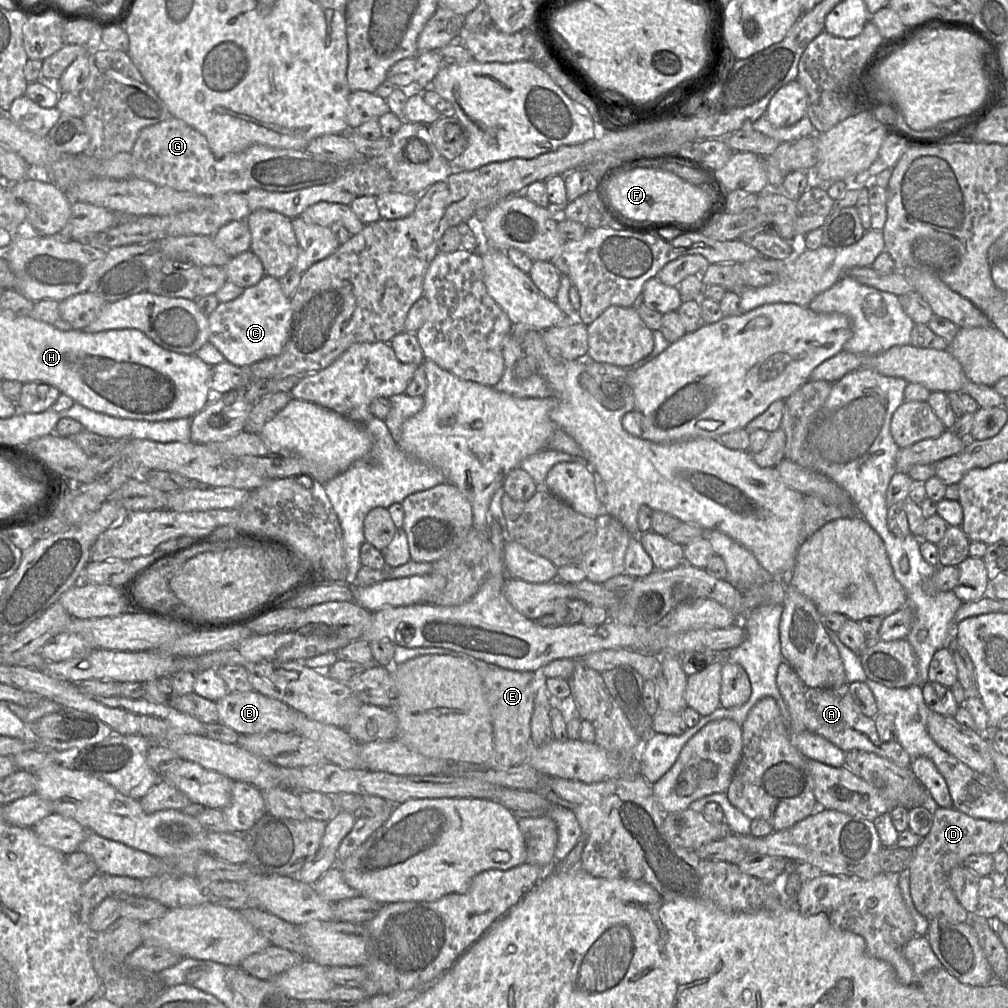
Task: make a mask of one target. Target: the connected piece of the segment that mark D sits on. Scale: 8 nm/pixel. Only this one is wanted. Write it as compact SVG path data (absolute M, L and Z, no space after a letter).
M936 806L933 809L933 823L929 833L914 848L914 856L908 866L910 876L910 893L916 909L928 920L936 916L944 916L951 922L966 922L969 912L959 903L948 883L950 871L962 866L963 861L970 855L993 854L1001 849L1004 832L1004 822L973 818L953 806L944 808Z

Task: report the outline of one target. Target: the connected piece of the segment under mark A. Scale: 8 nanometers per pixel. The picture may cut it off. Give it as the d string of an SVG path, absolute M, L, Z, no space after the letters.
M786 661L778 667L776 683L790 714L791 732L812 732L823 736L844 752L851 750L872 752L899 767L910 766L912 758L896 740L889 742L880 740L874 718L862 713L855 704L848 685L837 688L809 687Z

